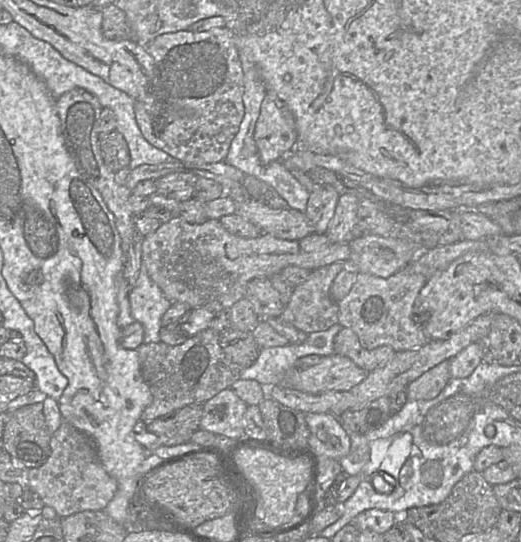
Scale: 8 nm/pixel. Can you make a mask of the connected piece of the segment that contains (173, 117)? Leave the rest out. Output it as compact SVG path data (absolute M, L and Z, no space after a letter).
M227 27L207 31L182 30L156 37L146 51L153 58L154 84L144 99L135 100L134 112L143 137L183 164L210 164L226 159L230 143L244 116L243 66L234 32Z

